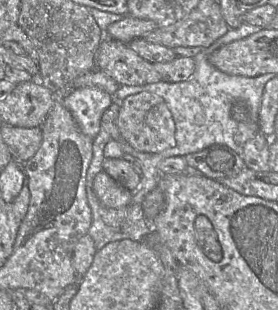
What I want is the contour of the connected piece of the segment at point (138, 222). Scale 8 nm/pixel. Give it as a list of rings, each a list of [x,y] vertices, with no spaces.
[[[101,129],[98,135],[93,139],[92,160],[87,170],[86,175],[86,196],[91,210],[91,225],[88,234],[94,241],[96,251],[102,249],[110,242],[129,239],[132,241],[142,241],[149,233],[152,232],[152,227],[148,225],[144,218],[144,213],[141,204],[129,204],[122,208],[107,208],[104,207],[93,191],[93,180],[95,176],[103,171],[102,164],[105,160],[103,151],[106,144],[111,140],[110,135],[105,129]]]

